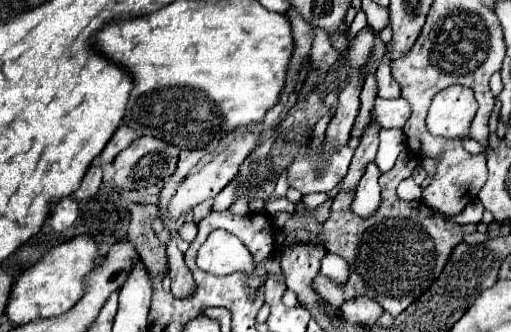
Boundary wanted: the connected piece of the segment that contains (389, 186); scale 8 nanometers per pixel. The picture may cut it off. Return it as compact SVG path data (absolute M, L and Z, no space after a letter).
M406 148L400 154L394 168L388 174L382 174L380 178L382 202L370 218L358 218L350 210L354 190L346 190L334 196L332 214L324 222L324 230L320 234L294 230L292 234L286 236L286 244L294 242L322 244L324 248L328 248L328 252L344 256L344 260L350 266L350 276L344 284L338 284L320 274L314 280L314 290L334 308L340 308L348 298L362 294L374 298L392 316L398 316L440 276L454 246L464 242L464 236L476 230L474 224L456 224L448 216L430 210L428 206L424 206L422 200L406 202L396 196L396 186L400 184L402 176L410 176L416 164L418 160L414 158L414 152Z

